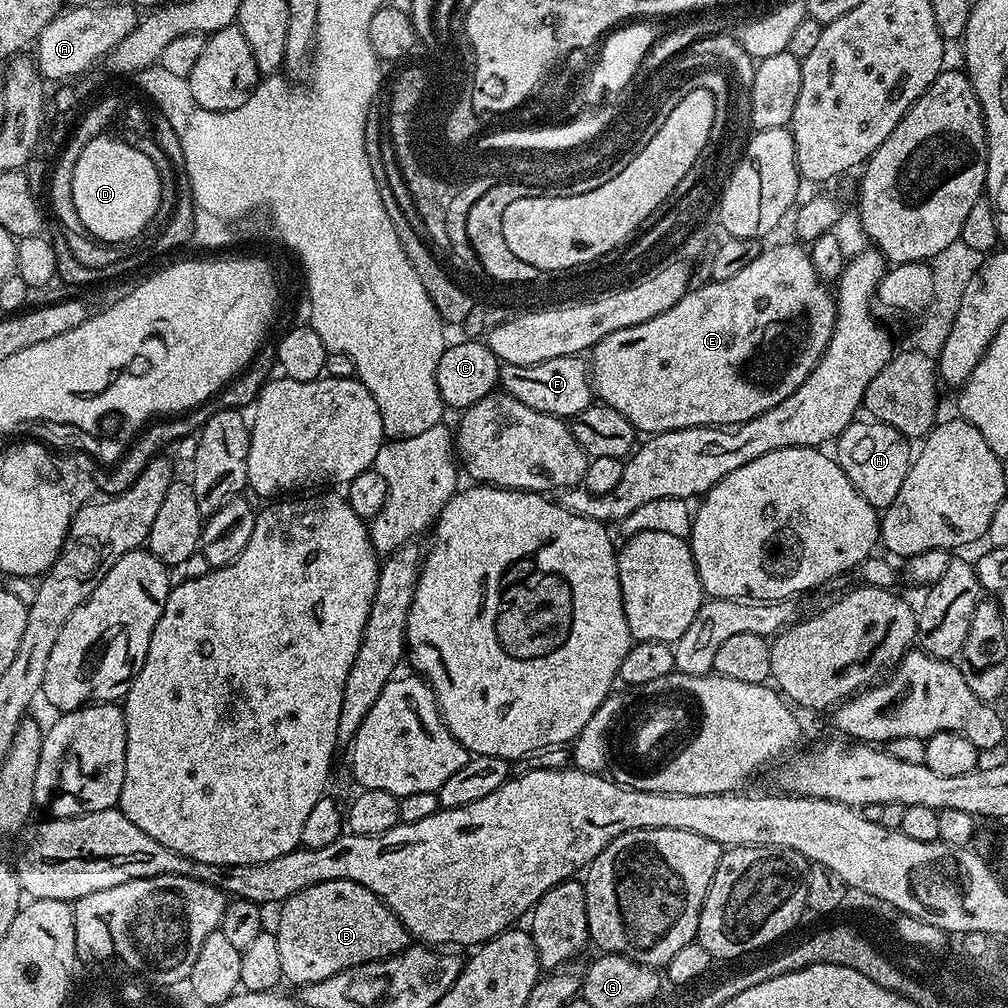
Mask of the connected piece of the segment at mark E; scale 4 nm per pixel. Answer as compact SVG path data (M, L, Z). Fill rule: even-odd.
M799 243L776 244L773 248L765 247L750 266L744 267L734 278L725 280L712 280L701 288L693 287L678 303L670 306L662 314L650 318L650 322L642 322L638 326L626 326L622 330L614 330L614 334L606 334L591 349L590 375L592 387L599 403L618 410L618 414L626 417L640 434L655 434L657 432L669 432L670 430L682 430L683 428L711 428L713 426L735 426L744 424L747 420L758 418L766 414L774 406L786 402L802 382L814 370L814 366L822 358L826 346L832 337L834 322L836 321L836 297L830 291L829 285L821 280L814 270L812 260L807 251Z

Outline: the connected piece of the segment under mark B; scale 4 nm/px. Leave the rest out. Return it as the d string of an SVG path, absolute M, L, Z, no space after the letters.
M335 880L322 882L289 896L279 905L280 921L274 925L278 954L282 961L282 974L287 983L303 986L322 982L322 978L330 978L342 970L352 968L355 964L365 964L371 960L383 960L404 951L409 947L410 937L404 924L387 908L384 901L379 900L373 892L366 890L358 882Z

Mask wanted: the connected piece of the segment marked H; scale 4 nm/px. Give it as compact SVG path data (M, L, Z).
M853 422L834 441L834 459L840 469L850 478L850 482L860 491L862 498L870 502L872 507L883 510L898 498L898 490L902 490L902 482L906 482L906 474L914 459L914 448L911 448L909 437L902 435L894 426L886 426L879 422L860 424Z

